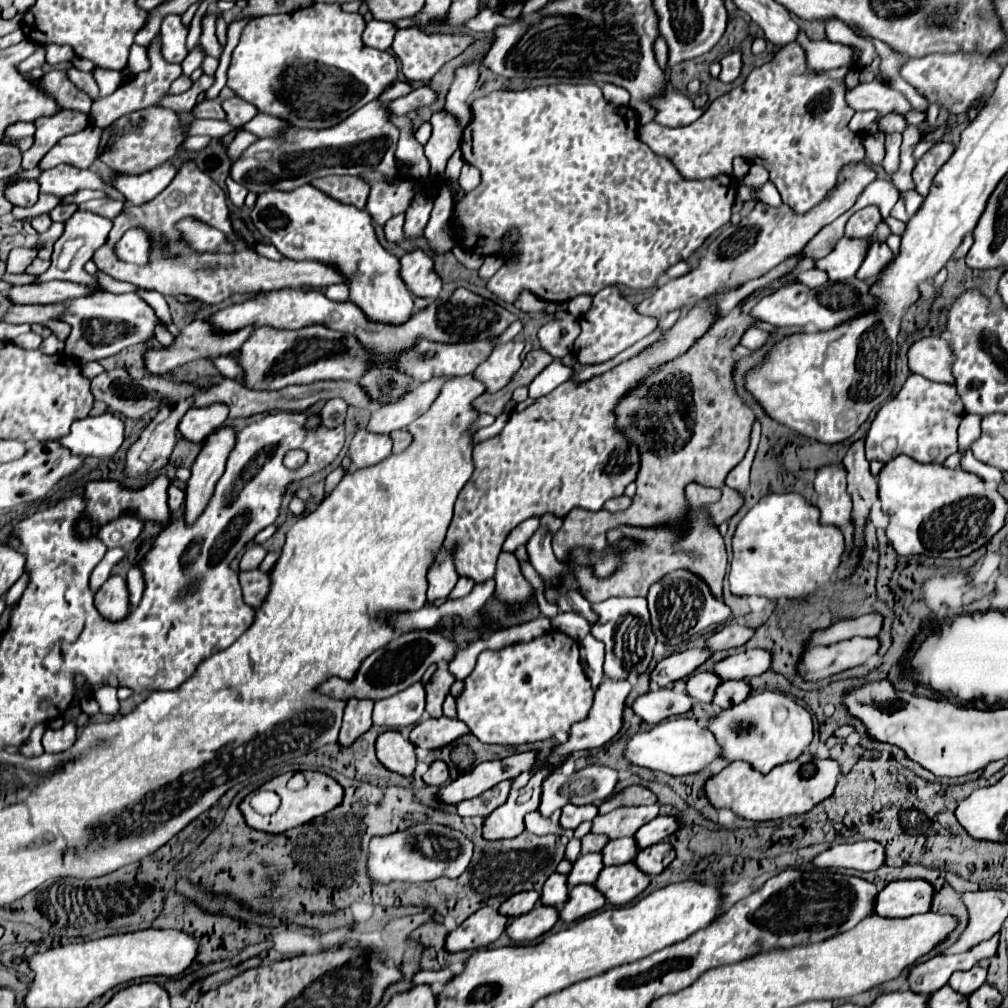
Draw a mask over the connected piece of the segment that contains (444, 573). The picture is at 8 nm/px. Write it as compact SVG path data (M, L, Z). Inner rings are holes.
M442 544L442 550L438 550L438 558L430 564L430 570L426 574L428 580L428 600L436 598L448 598L452 588L458 582L458 572L454 570L454 550L446 550Z

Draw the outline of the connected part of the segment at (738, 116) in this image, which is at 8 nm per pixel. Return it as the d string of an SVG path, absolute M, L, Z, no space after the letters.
M788 44L786 48L778 50L768 64L754 68L740 86L712 100L710 106L704 110L702 118L698 118L696 122L684 128L668 128L652 121L640 127L639 139L646 142L652 148L652 152L670 158L678 172L690 180L732 176L733 160L736 156L742 156L760 166L764 164L768 166L770 182L778 188L782 202L790 206L796 214L804 214L806 210L822 202L822 198L826 198L830 190L834 190L834 182L838 180L838 170L842 170L842 166L866 160L866 134L856 134L848 128L854 110L844 100L842 82L846 72L848 68L814 72L806 66L804 50L800 48L800 44Z

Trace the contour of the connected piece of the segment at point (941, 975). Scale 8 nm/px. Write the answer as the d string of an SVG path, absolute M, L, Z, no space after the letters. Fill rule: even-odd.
M998 934L986 942L980 942L970 952L956 954L956 956L934 956L934 958L910 968L908 986L912 992L932 994L948 982L952 972L970 970L982 958L992 956L996 952L996 948L998 948Z

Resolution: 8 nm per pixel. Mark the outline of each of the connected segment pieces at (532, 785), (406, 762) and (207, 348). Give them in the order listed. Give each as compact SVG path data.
M538 770L522 790L510 790L508 800L484 818L482 836L486 840L516 838L524 832L524 816L540 804L540 786L550 770Z
M388 730L378 736L376 756L392 772L398 772L402 776L410 776L414 772L416 766L414 744L396 730Z
M194 320L190 322L182 334L176 338L176 344L174 346L168 346L168 348L162 348L162 350L148 350L144 354L144 360L146 360L146 368L148 372L152 374L166 374L182 364L188 364L192 360L198 360L198 358L212 358L212 356L226 356L234 350L238 350L252 334L254 326L246 326L246 330L236 330L234 334L218 334L214 330L214 326L210 326L208 320Z

